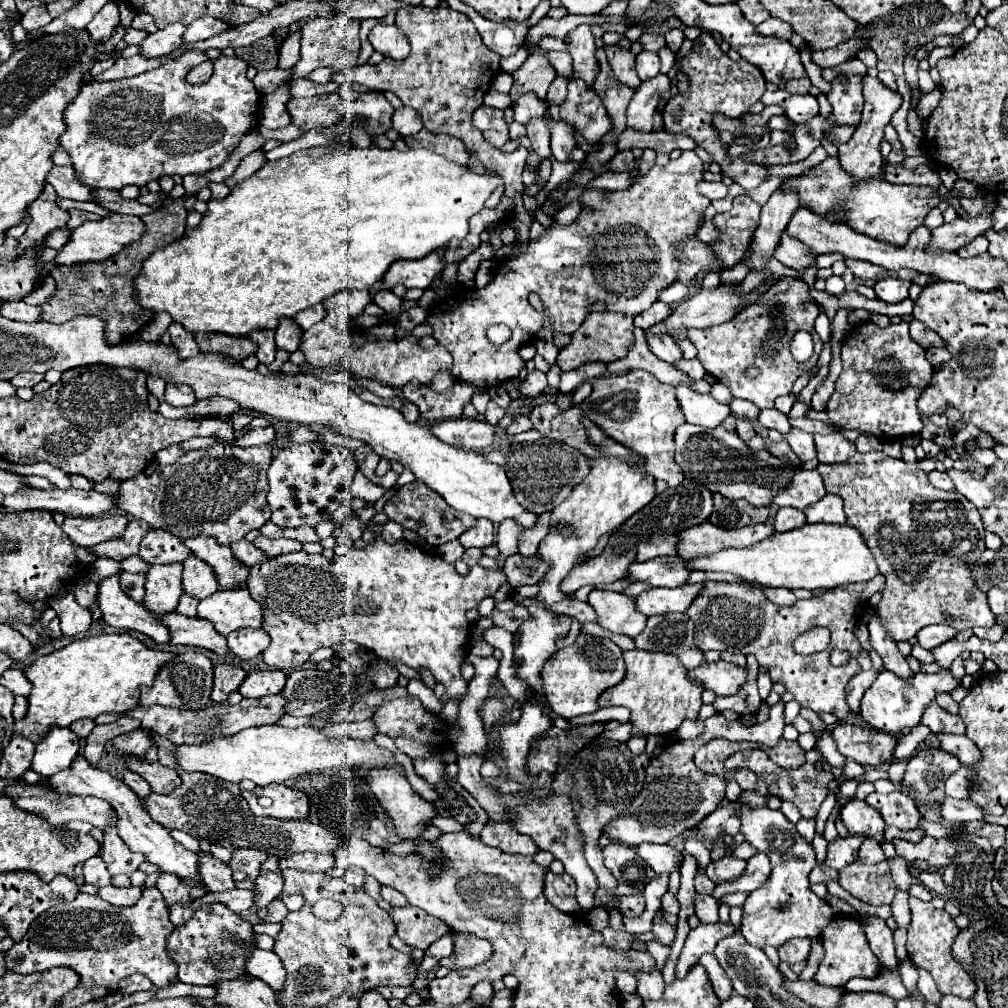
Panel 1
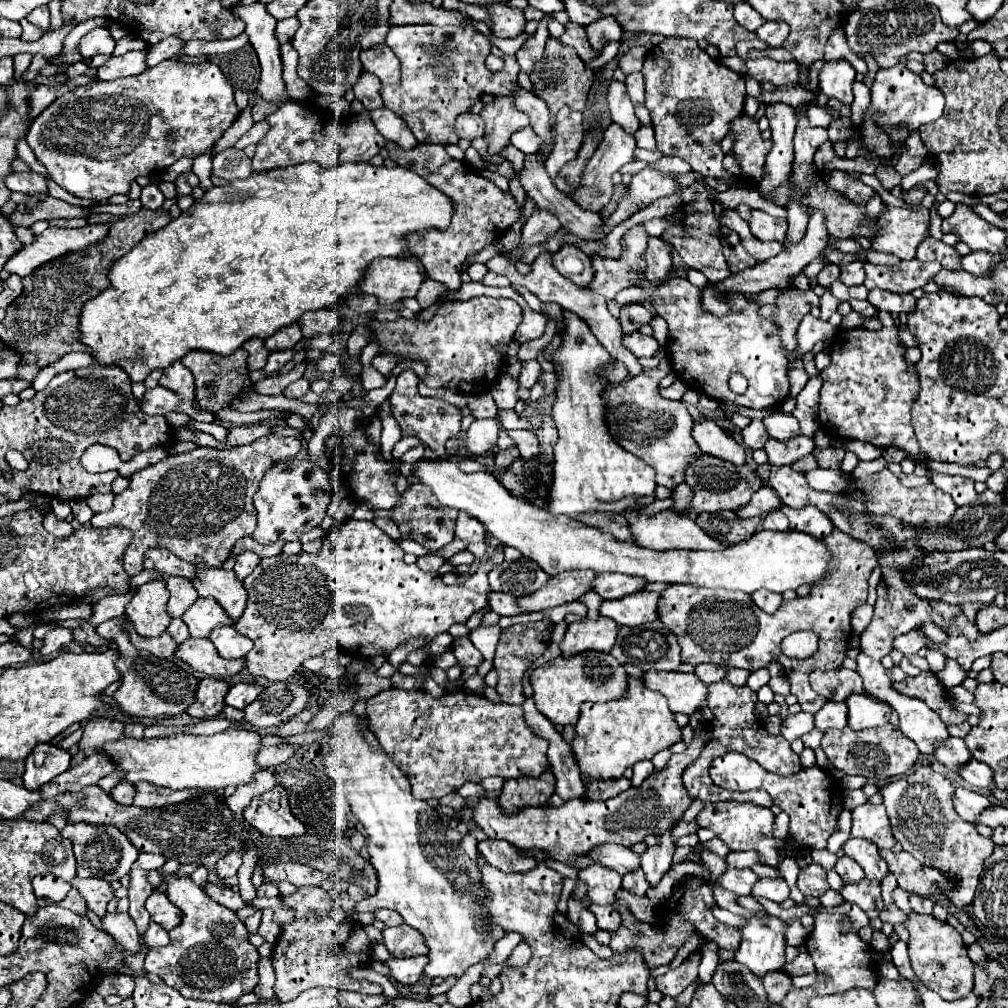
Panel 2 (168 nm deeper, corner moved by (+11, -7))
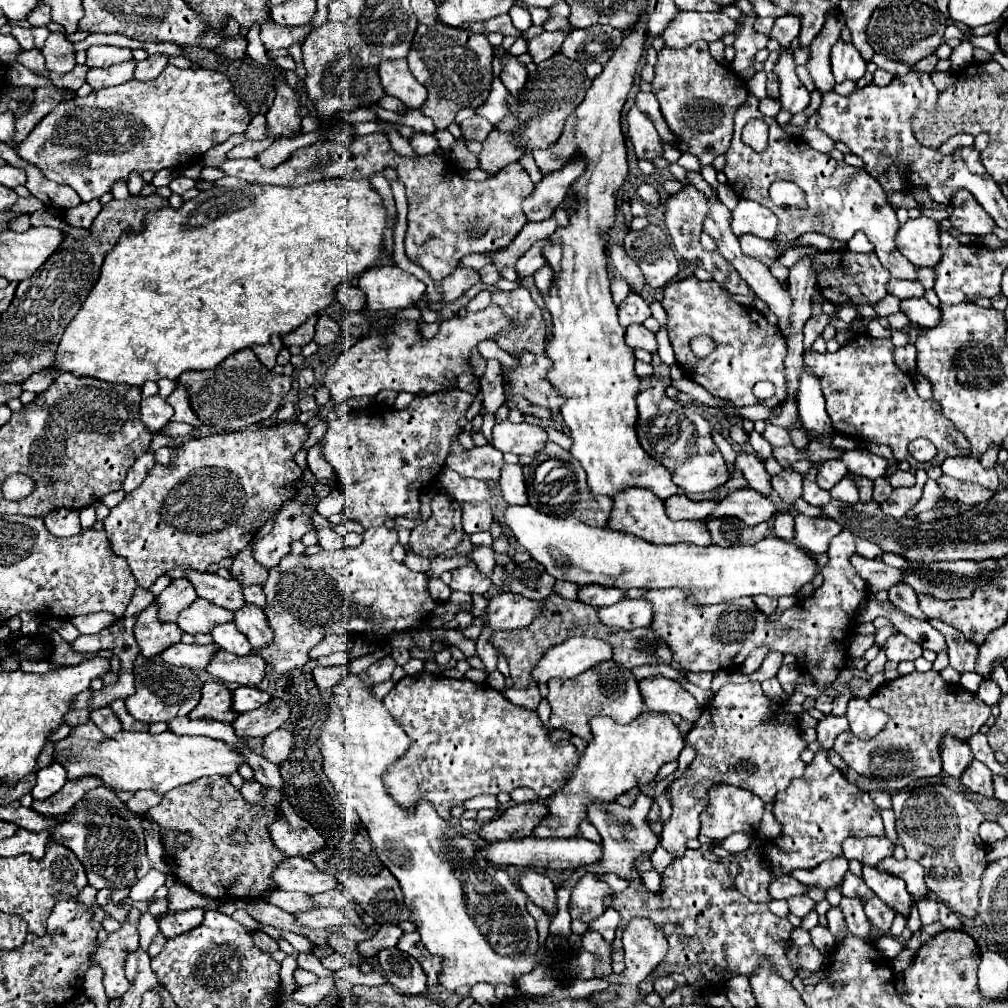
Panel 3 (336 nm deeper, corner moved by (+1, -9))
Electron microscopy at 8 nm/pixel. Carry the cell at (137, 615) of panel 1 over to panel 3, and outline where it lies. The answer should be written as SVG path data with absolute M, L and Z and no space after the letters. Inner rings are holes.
M172 644L168 650L164 650L160 656L164 662L174 664L174 666L186 666L192 670L204 670L216 652L216 644L208 646L194 646L194 644Z

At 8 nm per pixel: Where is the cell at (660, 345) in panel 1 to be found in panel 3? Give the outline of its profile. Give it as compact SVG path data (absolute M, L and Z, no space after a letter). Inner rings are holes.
M632 324L626 328L626 344L634 350L642 348L650 354L656 354L656 350L658 350L656 334L652 334L650 330L646 330L644 326L638 326L638 324Z

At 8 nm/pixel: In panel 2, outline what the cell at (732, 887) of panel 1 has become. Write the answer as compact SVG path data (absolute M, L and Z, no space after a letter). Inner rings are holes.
M760 878L758 886L754 886L752 896L764 896L772 902L782 904L784 900L790 898L790 888L784 880L770 880L770 878Z

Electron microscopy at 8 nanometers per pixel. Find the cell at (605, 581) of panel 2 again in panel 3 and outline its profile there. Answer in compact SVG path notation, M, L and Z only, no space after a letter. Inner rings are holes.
M588 584L584 588L578 590L578 600L594 606L594 608L602 608L602 606L612 606L616 602L620 602L624 598L626 592L620 592L620 588L604 588L598 584Z

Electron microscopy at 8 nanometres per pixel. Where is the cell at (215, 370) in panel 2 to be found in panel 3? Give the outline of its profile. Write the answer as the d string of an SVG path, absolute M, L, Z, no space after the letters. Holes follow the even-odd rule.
M250 348L228 356L214 370L184 372L178 380L188 386L190 404L200 416L200 420L222 434L244 430L270 418L280 408L282 398L292 386L290 376L272 374L264 364L260 364L260 360Z

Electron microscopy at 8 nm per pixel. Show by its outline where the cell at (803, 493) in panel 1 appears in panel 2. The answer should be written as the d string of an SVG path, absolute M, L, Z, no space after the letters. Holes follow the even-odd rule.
M762 486L758 492L752 494L750 502L744 504L742 508L736 510L736 514L740 518L752 518L752 516L766 516L772 510L778 510L782 506L776 490L772 490L770 486Z

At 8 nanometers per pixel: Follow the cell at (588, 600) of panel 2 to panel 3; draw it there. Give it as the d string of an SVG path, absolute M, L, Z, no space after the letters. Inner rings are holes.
M557 580L553 590L562 598L577 600L578 586L568 581Z

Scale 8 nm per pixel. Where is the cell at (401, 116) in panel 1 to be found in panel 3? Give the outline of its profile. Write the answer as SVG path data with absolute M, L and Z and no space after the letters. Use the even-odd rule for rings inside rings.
M414 132L412 138L410 138L410 146L414 148L414 152L418 156L424 156L424 154L430 154L430 152L436 152L438 150L438 140L436 140L434 134Z

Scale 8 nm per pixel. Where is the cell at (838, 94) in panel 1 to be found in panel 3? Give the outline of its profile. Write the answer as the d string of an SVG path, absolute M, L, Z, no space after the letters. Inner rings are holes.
M838 40L832 46L832 72L838 84L842 84L844 80L856 82L866 72L866 60L852 44L844 44Z

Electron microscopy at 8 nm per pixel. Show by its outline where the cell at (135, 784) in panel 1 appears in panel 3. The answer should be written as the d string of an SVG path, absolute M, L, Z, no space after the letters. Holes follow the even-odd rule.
M138 790L138 792L134 792L134 796L126 802L126 806L132 808L132 812L136 812L136 814L142 816L142 814L146 814L152 806L156 806L160 800L162 800L162 796L156 794L156 792Z

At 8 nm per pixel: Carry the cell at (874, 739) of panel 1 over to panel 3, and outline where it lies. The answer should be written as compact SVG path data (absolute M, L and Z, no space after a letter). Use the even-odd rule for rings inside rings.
M912 672L908 676L900 676L892 682L886 682L874 692L868 700L872 706L884 710L890 720L884 726L882 732L878 732L872 740L860 740L852 732L844 732L836 738L834 750L842 756L842 760L854 768L858 774L874 780L880 790L892 794L896 790L902 790L914 780L926 778L926 776L936 776L942 772L942 762L940 762L940 740L944 734L954 734L960 740L968 740L968 736L976 734L980 726L990 718L990 706L984 704L976 694L968 692L966 688L960 688L960 684L948 684L938 672Z

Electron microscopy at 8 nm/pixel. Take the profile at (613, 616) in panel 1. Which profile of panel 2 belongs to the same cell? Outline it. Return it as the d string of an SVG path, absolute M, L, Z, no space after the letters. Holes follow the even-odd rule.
M602 616L598 620L572 622L560 642L560 656L572 658L586 650L610 652L610 648L616 642L616 634L618 634L618 624Z

